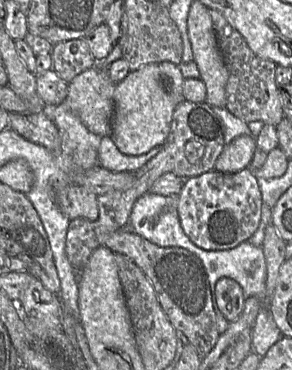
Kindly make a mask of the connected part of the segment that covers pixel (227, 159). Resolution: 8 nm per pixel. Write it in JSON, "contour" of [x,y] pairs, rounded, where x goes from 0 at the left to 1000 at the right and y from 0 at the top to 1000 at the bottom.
{"contour":[[[825,365],[767,395],[747,422],[733,459],[760,468],[808,468],[856,451],[873,405],[877,373],[863,365]]]}

